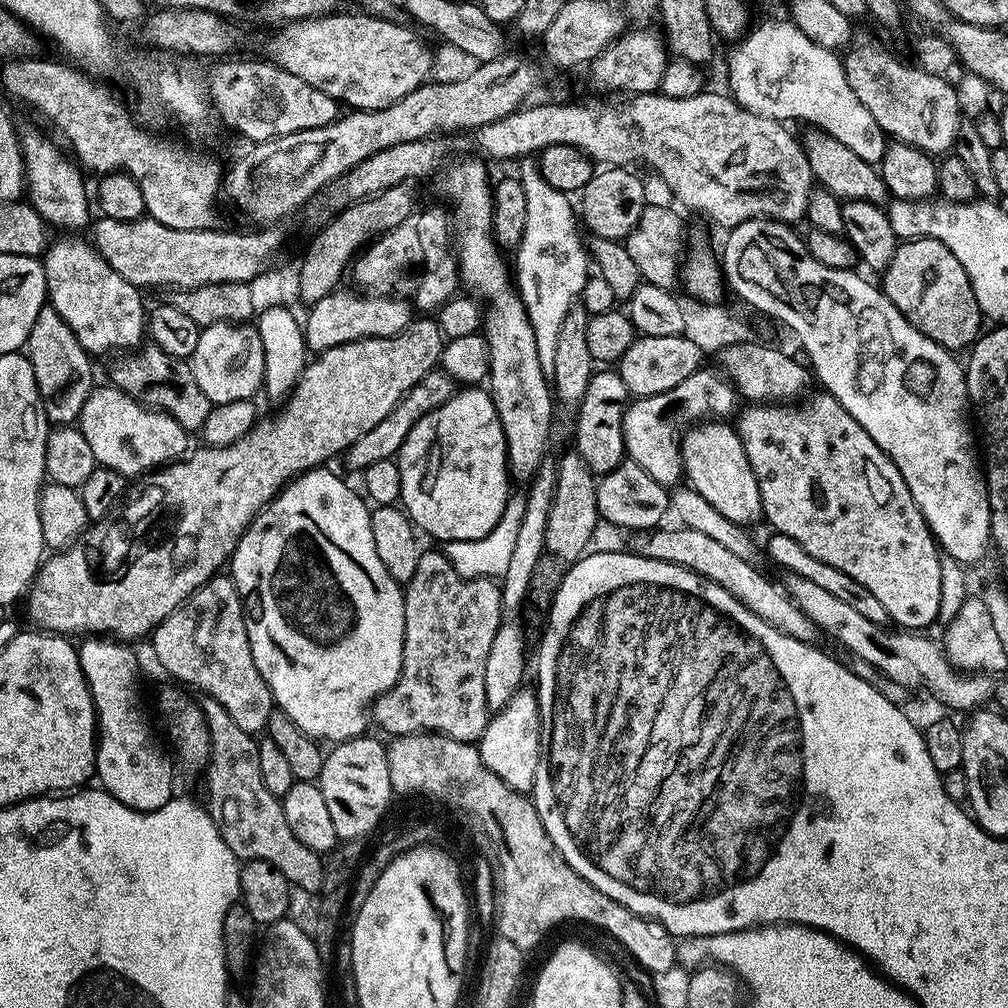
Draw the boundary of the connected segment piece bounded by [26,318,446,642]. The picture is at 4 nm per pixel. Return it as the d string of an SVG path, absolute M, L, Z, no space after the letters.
M416 318L404 331L399 332L396 336L371 336L365 340L355 340L353 344L343 344L337 348L331 348L326 352L319 353L315 357L316 361L313 364L311 361L305 367L304 372L300 375L299 382L296 384L296 389L292 391L292 395L287 400L283 401L281 408L284 409L277 416L272 416L269 420L264 420L264 418L257 419L256 425L238 442L230 446L225 448L200 446L197 452L195 450L189 451L183 458L147 473L139 481L141 484L133 492L131 489L127 493L126 503L123 505L123 508L125 507L124 513L120 516L120 524L112 524L113 522L93 523L85 531L83 537L77 540L72 547L49 555L44 563L40 565L40 570L36 574L36 579L32 581L32 587L26 597L28 612L32 615L33 622L36 623L33 625L49 634L59 634L65 638L77 638L76 636L84 638L91 634L96 638L111 638L117 642L132 642L128 640L136 640L139 636L147 637L175 608L180 607L203 584L217 575L223 569L220 568L223 564L225 567L231 561L232 551L238 546L244 531L251 526L252 519L279 492L283 491L285 485L291 484L296 477L304 472L309 472L311 468L321 467L325 462L328 462L331 456L336 456L339 452L340 455L347 453L350 445L358 442L358 438L362 438L362 434L367 434L369 430L374 430L374 426L378 426L378 422L382 422L382 418L386 418L386 414L390 414L390 410L394 410L394 406L398 406L400 399L411 388L418 386L418 382L422 382L422 378L426 378L426 374L433 372L439 365L441 354L444 353L445 343L446 337L440 331L439 323L435 319L420 320L420 318Z

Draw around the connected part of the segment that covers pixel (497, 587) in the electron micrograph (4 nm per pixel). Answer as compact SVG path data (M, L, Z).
M421 551L418 558L418 570L414 570L414 578L403 585L404 594L404 649L402 650L402 670L400 677L394 687L386 694L379 696L376 703L370 709L371 719L384 732L389 732L389 737L397 736L413 736L416 732L438 732L443 735L462 740L465 742L479 741L480 735L486 730L490 713L488 703L486 702L486 658L490 655L490 646L494 646L494 638L498 634L500 625L505 619L503 608L503 594L501 585L492 578L481 578L478 580L468 580L464 576L460 576L448 557L441 551L428 552Z

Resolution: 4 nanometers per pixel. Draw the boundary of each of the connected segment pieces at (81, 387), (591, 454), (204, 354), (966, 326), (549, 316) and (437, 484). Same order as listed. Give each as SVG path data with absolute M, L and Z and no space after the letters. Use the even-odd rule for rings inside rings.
M50 304L39 311L38 320L26 345L26 355L34 369L39 394L45 400L44 412L49 423L56 426L73 425L79 419L85 400L94 387L91 357L78 342L70 326L66 325L65 320Z
M600 370L593 375L583 400L578 405L575 449L597 477L605 476L626 459L624 450L624 410L630 393L619 371Z
M251 323L243 324L212 324L208 328L201 328L198 346L190 357L194 382L206 394L212 405L229 404L239 400L251 401L255 392L261 391L264 382L264 355L262 354L262 338L256 333Z
M909 240L897 247L894 258L882 273L882 290L898 306L898 310L922 334L926 334L934 342L949 350L967 349L976 343L981 335L982 317L980 307L974 298L974 290L970 286L970 278L937 240Z
M521 159L518 167L518 179L526 190L526 230L520 247L514 252L514 282L532 322L542 370L545 374L552 374L558 362L558 342L564 323L568 321L568 313L581 299L590 275L590 253L585 237L580 237L582 228L573 201L572 204L568 201L571 200L569 193L554 190L554 186L542 178L535 159Z
M468 386L457 391L438 410L426 414L410 430L398 453L401 472L399 503L421 533L439 542L486 538L502 518L510 495L508 443L498 418L496 403L483 387Z

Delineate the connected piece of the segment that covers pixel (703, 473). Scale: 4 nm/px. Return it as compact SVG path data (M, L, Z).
M704 422L693 427L684 437L682 451L684 454L684 473L687 483L722 518L730 518L730 522L743 526L752 526L761 519L764 507L758 494L758 478L754 478L754 470L750 470L750 458L746 458L746 450L740 441L739 431L730 428L726 422Z

